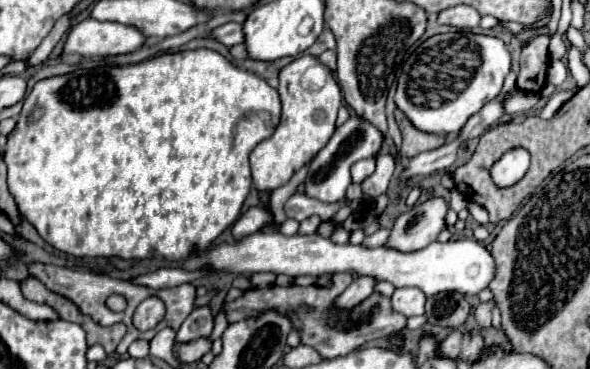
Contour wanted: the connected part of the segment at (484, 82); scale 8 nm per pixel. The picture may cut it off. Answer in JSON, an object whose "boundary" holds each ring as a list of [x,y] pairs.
{"boundary":[[[465,31],[433,35],[405,61],[395,91],[395,103],[405,117],[425,133],[457,133],[471,115],[501,93],[509,69],[509,49],[497,37]]]}

